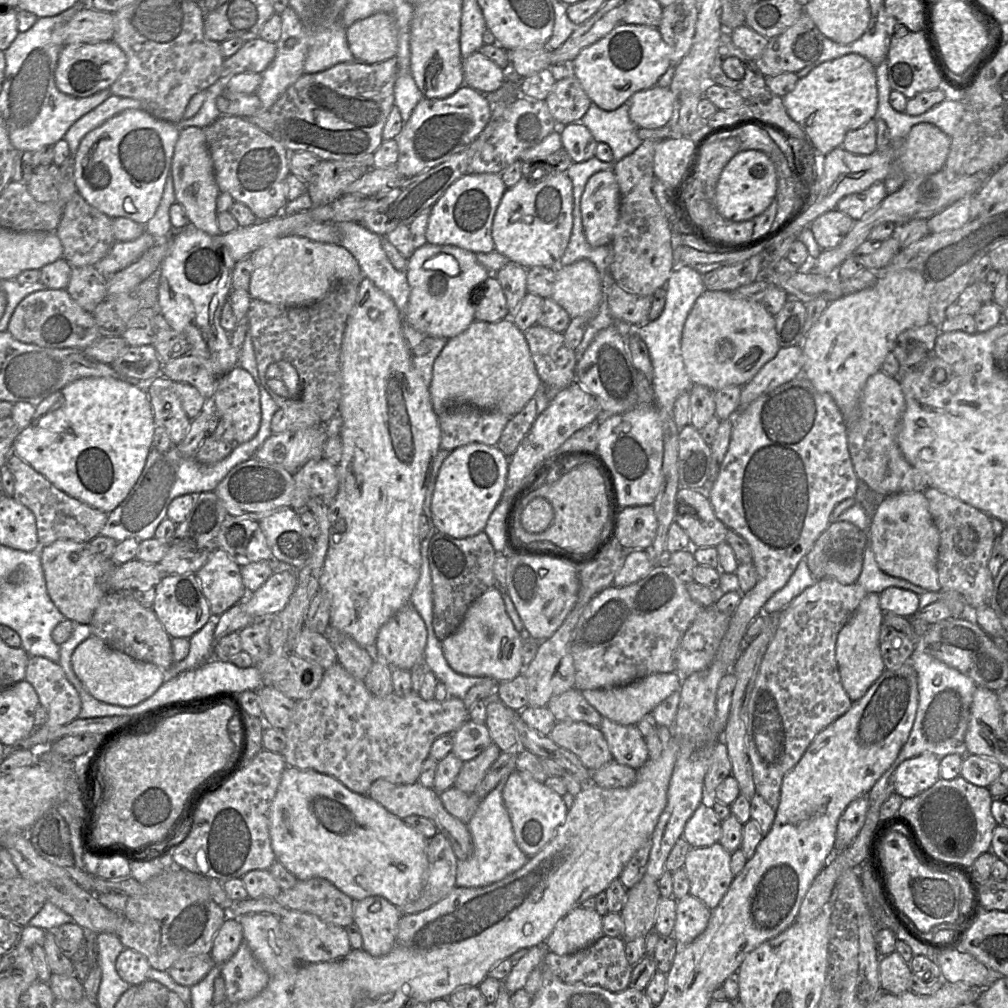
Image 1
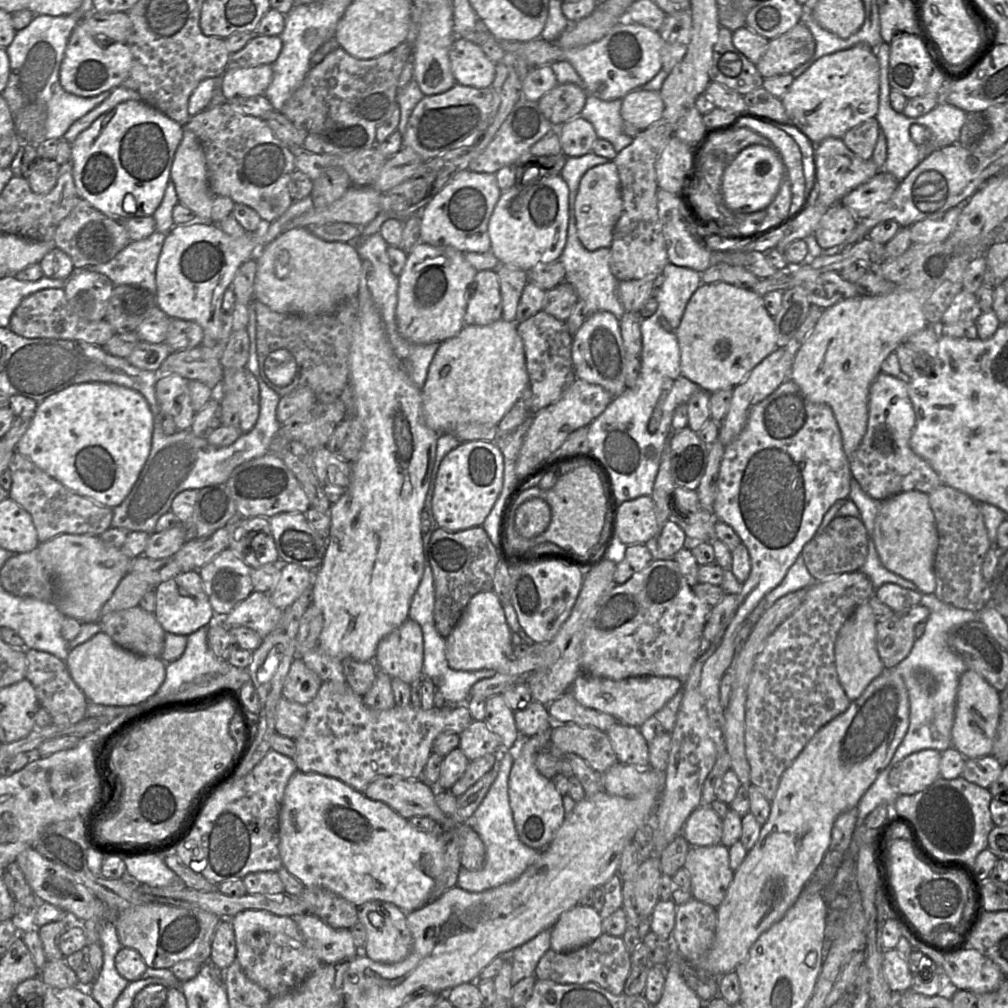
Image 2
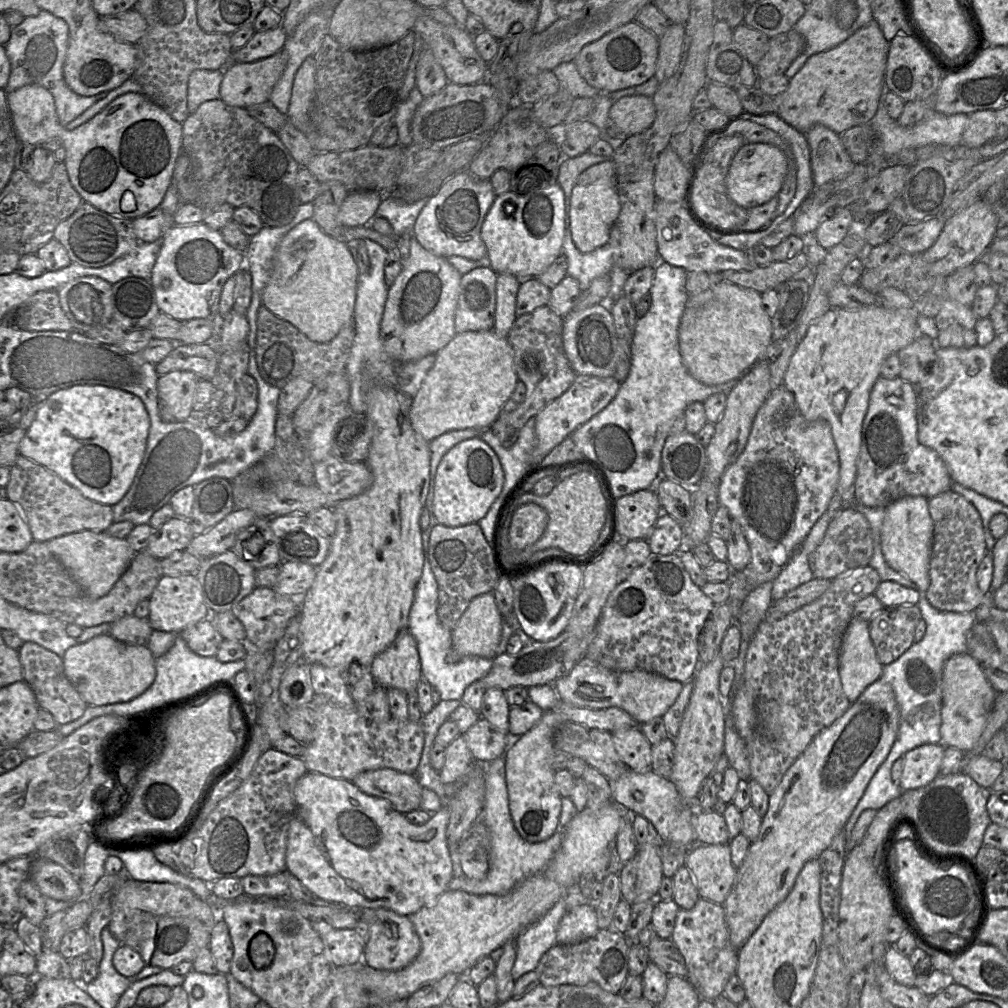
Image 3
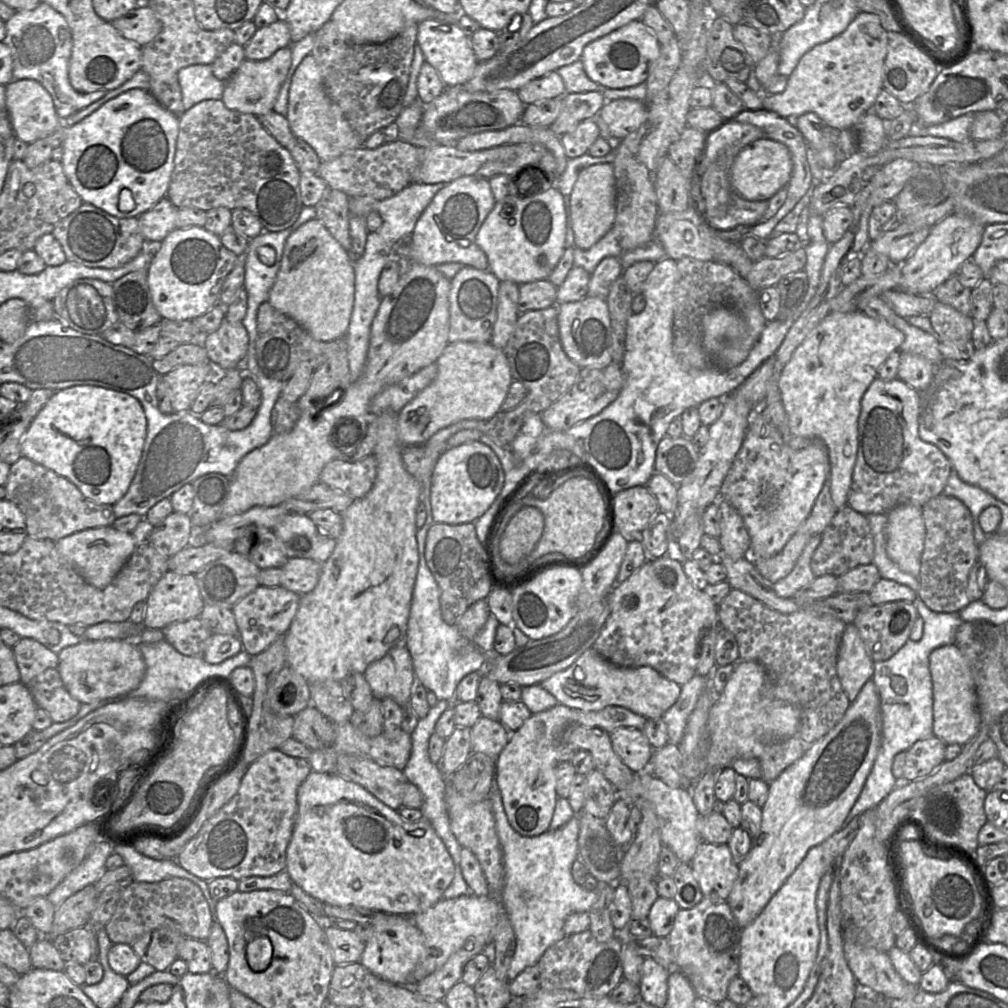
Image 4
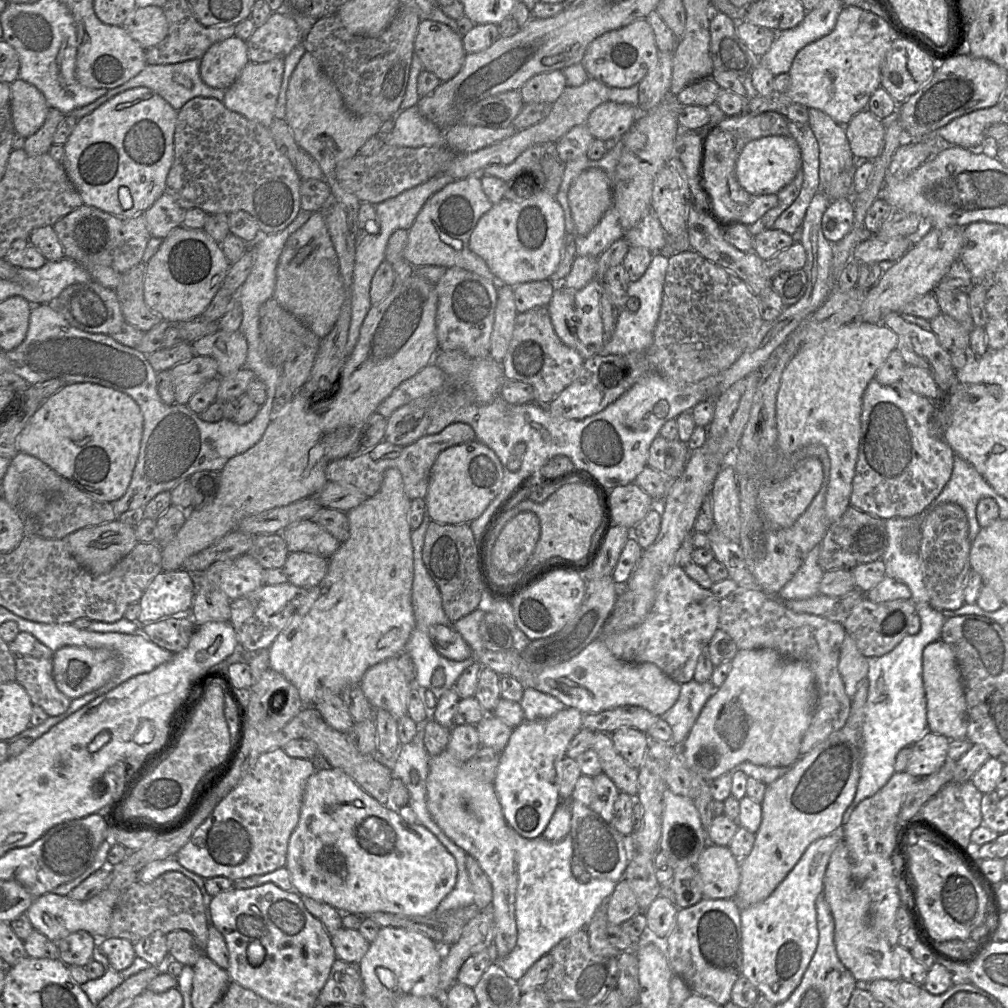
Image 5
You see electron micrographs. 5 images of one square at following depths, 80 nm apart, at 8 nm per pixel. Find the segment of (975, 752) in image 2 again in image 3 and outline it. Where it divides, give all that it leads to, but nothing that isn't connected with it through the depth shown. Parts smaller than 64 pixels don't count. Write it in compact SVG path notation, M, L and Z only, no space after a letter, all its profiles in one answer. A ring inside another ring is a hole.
M968 653L955 654L945 662L941 691L941 744L969 752L984 731L998 692L991 686L976 660Z

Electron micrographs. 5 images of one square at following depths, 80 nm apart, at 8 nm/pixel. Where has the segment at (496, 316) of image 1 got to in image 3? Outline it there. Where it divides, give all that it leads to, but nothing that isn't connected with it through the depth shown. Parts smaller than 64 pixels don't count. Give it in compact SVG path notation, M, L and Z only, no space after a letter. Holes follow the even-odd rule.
M489 266L462 275L454 319L456 334L493 330L497 276Z

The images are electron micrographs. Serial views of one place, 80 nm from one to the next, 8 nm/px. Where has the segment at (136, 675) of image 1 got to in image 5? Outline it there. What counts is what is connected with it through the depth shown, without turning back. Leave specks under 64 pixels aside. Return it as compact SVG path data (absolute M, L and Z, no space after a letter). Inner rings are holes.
M66 646L54 653L53 678L59 691L73 700L105 685L119 672L120 666L117 654L110 649Z

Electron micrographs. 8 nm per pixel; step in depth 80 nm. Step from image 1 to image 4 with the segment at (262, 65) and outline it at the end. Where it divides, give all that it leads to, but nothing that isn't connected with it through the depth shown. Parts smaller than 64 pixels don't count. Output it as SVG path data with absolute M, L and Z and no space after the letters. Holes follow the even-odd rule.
M281 16L274 23L257 28L244 47L246 60L262 61L270 58L276 51L292 44L289 27Z

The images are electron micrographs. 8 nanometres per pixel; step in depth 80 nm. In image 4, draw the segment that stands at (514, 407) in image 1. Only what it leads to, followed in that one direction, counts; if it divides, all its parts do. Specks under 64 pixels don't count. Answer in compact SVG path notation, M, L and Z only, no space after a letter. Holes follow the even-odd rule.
M458 341L449 343L437 359L438 373L433 382L420 391L396 415L399 441L403 446L423 445L439 430L465 419L487 420L497 414L513 381L504 350L490 342Z

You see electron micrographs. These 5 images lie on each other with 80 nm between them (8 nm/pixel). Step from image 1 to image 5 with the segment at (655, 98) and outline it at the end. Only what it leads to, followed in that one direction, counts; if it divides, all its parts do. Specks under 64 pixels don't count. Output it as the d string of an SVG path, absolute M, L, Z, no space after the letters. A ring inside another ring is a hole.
M607 101L596 107L585 125L594 139L621 139L639 116L636 106Z

